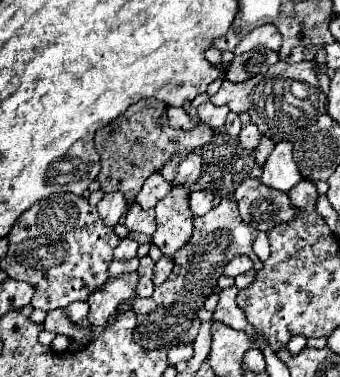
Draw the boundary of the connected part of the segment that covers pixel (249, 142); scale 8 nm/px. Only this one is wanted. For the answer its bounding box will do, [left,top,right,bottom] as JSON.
[240,113,262,151]

